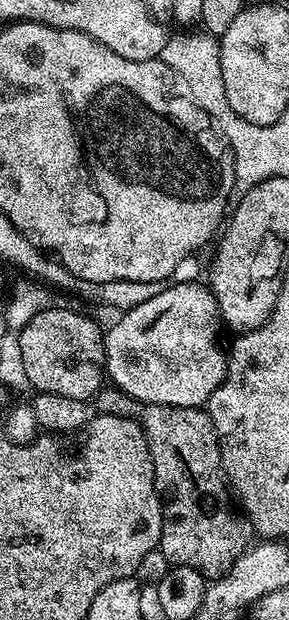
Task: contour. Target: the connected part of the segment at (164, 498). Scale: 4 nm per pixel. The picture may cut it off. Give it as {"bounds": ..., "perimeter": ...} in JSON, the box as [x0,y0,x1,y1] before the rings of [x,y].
{"bounds":[94,385,250,579],"perimeter":[[[108,385],[96,392],[94,403],[105,415],[126,415],[139,422],[154,461],[154,477],[160,489],[160,502],[164,508],[164,524],[160,534],[159,549],[169,564],[198,569],[205,579],[219,579],[244,556],[250,546],[250,524],[238,514],[233,496],[226,482],[224,468],[220,466],[220,440],[210,421],[207,410],[198,407],[171,407],[138,403],[128,395]]]}

